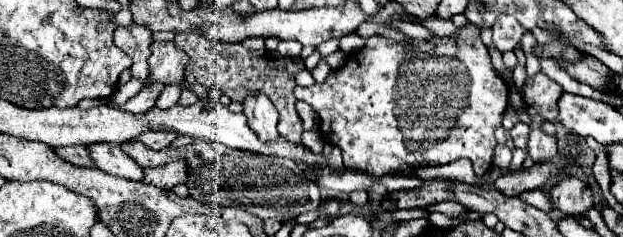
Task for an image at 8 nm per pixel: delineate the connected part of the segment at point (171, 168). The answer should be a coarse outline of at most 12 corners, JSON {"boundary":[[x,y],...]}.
{"boundary":[[184,160],[145,170],[145,184],[171,190],[187,180]]}

